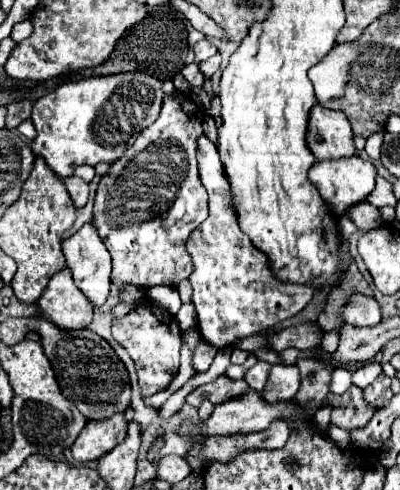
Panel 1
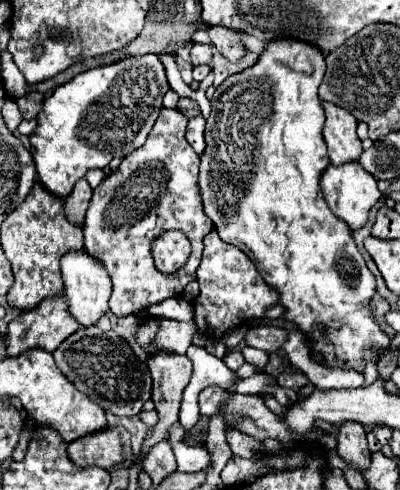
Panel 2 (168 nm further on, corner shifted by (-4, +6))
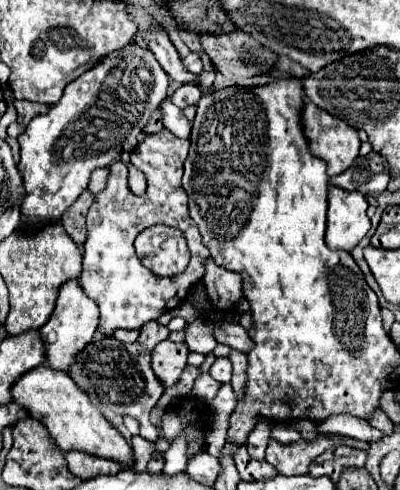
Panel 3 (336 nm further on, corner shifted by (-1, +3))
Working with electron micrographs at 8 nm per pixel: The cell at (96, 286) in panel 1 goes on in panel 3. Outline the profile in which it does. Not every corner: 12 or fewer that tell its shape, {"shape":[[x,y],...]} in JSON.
{"shape":[[64,283],[40,329],[46,365],[68,371],[92,343],[98,309]]}

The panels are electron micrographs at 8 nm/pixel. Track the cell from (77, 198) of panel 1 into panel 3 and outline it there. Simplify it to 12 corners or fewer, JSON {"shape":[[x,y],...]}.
{"shape":[[84,191],[62,215],[66,235],[84,245],[86,213],[94,195]]}

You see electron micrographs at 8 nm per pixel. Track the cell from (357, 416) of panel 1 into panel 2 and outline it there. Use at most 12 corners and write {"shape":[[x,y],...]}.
{"shape":[[351,420],[341,424],[337,454],[359,470],[369,466],[367,432]]}

